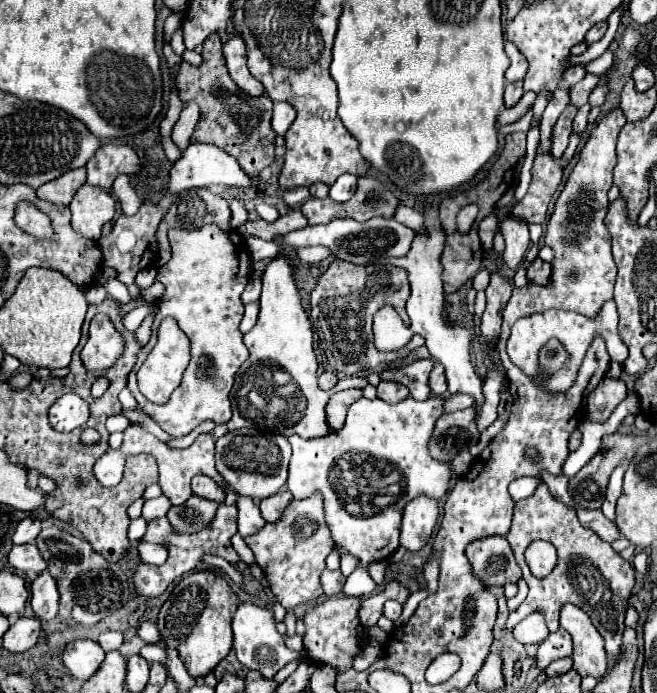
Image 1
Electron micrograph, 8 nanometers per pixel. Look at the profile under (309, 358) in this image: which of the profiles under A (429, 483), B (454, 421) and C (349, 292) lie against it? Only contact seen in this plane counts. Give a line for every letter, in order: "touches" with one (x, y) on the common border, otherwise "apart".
A: touches (309, 438)
B: apart
C: touches (311, 326)

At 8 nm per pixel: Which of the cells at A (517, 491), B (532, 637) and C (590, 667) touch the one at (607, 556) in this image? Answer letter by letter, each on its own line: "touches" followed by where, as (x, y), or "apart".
A: touches (530, 495)
B: touches (528, 615)
C: touches (592, 624)

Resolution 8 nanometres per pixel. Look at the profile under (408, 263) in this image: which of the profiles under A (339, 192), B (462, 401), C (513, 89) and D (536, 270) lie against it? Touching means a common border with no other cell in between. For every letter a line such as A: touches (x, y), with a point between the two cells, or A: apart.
A: apart
B: touches (466, 394)
C: apart
D: apart

